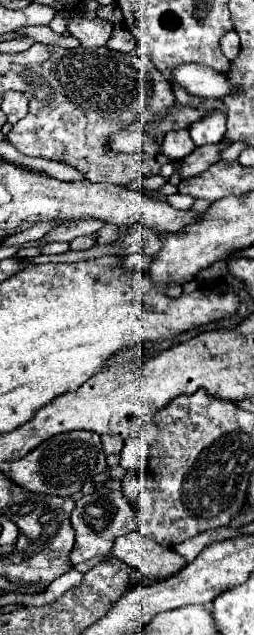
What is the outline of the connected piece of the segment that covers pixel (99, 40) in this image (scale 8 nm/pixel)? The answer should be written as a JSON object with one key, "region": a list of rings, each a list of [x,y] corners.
{"region":[[[75,16],[69,24],[71,36],[75,36],[81,46],[91,48],[91,46],[105,46],[107,40],[111,38],[113,24],[107,20],[83,20],[81,16]]]}

